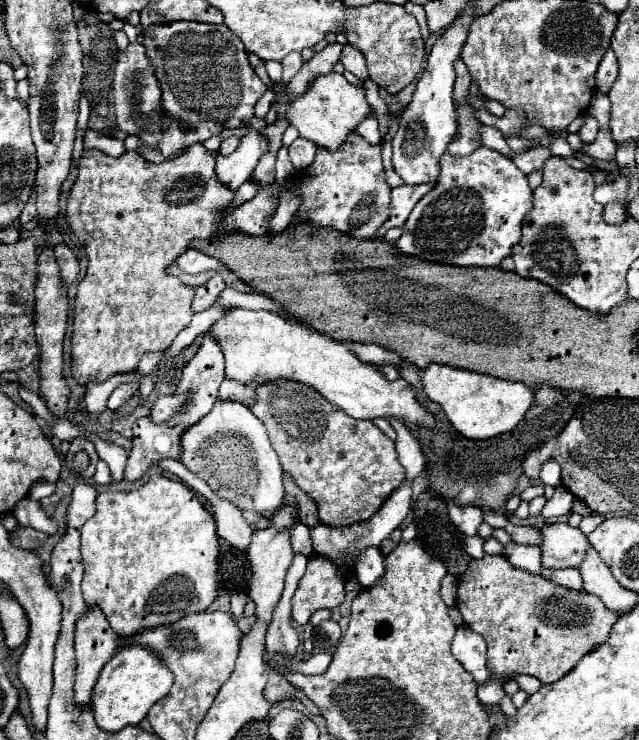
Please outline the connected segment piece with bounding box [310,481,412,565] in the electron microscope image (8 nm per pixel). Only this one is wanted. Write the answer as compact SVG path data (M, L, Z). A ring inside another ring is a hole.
M404 481L386 501L384 505L378 509L378 513L370 519L370 521L364 521L364 523L358 523L358 525L352 525L352 527L328 527L328 525L322 525L322 523L316 523L314 527L310 527L310 535L312 535L312 543L314 543L314 551L318 555L324 555L324 557L330 557L334 563L338 565L346 565L346 561L350 563L356 563L358 555L362 549L374 545L378 547L382 539L386 539L394 529L398 529L402 525L402 521L406 519L408 511L410 511L410 503L412 503L412 483L410 481Z

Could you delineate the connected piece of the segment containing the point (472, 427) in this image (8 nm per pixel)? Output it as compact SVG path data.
M432 363L422 373L422 385L428 399L438 403L452 427L468 439L490 439L504 431L512 431L536 401L534 391L524 383L514 383L438 363Z

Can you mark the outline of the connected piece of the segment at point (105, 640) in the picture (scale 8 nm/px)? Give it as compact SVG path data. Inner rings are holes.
M90 607L84 615L78 617L74 649L76 649L76 661L78 661L76 663L76 683L74 683L74 701L76 701L76 707L78 705L80 707L88 707L94 683L96 683L96 679L100 675L100 669L118 651L118 635L110 629L104 613L98 607Z

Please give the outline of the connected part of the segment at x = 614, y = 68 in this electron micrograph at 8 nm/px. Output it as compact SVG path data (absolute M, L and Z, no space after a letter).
M608 49L606 55L602 57L600 65L598 65L598 71L596 71L596 87L600 93L608 93L614 85L618 77L618 61L614 57L614 51Z

